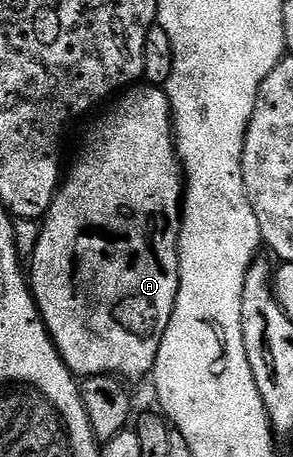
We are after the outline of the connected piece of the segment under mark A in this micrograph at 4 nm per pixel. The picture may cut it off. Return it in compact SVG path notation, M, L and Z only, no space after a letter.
M134 86L129 90L123 91L117 97L114 109L107 114L102 120L102 125L94 132L94 137L90 140L90 145L86 148L86 153L79 158L74 164L74 169L65 173L64 179L61 181L58 194L54 197L52 206L48 209L44 219L40 224L38 241L34 247L34 255L28 260L28 283L31 292L34 293L34 300L38 303L38 309L42 315L42 321L45 322L46 328L50 331L50 340L56 346L56 350L60 354L60 358L68 366L68 370L74 373L75 377L85 378L87 376L117 376L127 382L133 380L142 380L151 375L154 371L154 363L156 362L156 354L160 350L160 342L164 338L164 330L168 330L168 322L174 313L176 306L176 294L178 293L178 283L180 282L180 270L178 269L178 230L182 226L182 202L184 199L184 173L182 170L182 161L178 158L178 150L174 143L174 121L170 115L170 100L166 96L165 91L158 86Z

